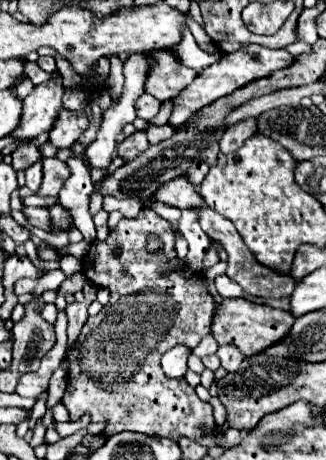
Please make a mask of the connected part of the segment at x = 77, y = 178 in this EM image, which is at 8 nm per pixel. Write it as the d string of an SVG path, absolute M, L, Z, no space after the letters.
M74 143L70 147L70 151L74 153L66 161L66 165L70 169L70 177L64 181L58 199L72 213L74 225L82 231L84 239L92 243L96 239L96 227L92 223L92 215L88 213L88 201L90 201L90 193L92 193L92 179L90 179L90 169L82 159L84 149L86 147L82 143Z

